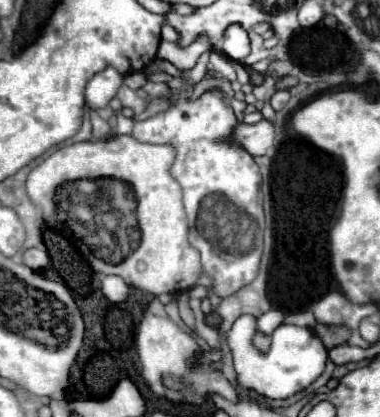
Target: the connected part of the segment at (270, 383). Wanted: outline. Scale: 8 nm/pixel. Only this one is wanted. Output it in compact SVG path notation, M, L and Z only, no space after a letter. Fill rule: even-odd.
M241 315L237 319L237 327L229 331L229 349L233 353L233 363L237 371L237 381L243 389L253 389L263 397L271 399L285 399L303 389L307 389L325 369L327 349L315 331L295 325L279 325L273 331L271 349L267 355L261 355L253 345L251 339L255 335L255 317Z

